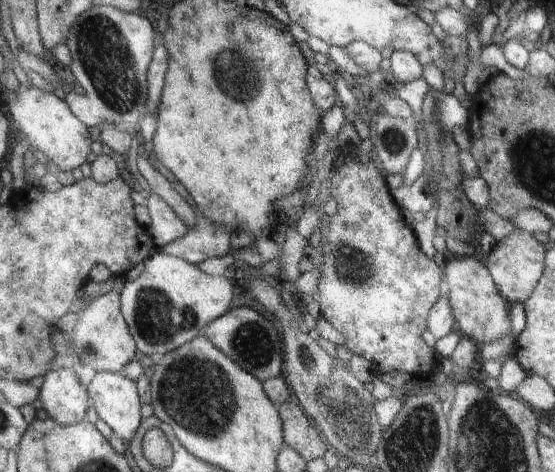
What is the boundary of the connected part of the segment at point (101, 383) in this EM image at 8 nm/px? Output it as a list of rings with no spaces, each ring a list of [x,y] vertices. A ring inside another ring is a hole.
[[[92,372],[88,374],[88,380],[88,391],[99,419],[107,423],[114,434],[127,444],[137,432],[136,429],[139,429],[140,421],[143,421],[140,419],[140,397],[136,391],[136,382],[126,375],[112,372]]]

